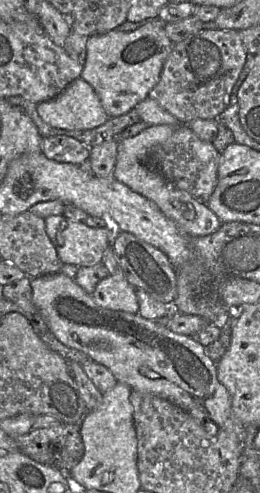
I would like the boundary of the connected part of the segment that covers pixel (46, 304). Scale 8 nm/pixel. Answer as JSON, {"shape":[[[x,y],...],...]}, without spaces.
{"shape":[[[63,273],[34,277],[31,279],[31,289],[32,301],[48,330],[62,344],[104,365],[118,382],[128,385],[132,390],[159,396],[197,419],[210,420],[220,428],[241,432],[242,426],[235,421],[232,413],[230,394],[217,378],[216,363],[206,355],[204,346],[194,336],[177,334],[156,320],[146,319],[138,313],[103,308],[74,279]]]}

